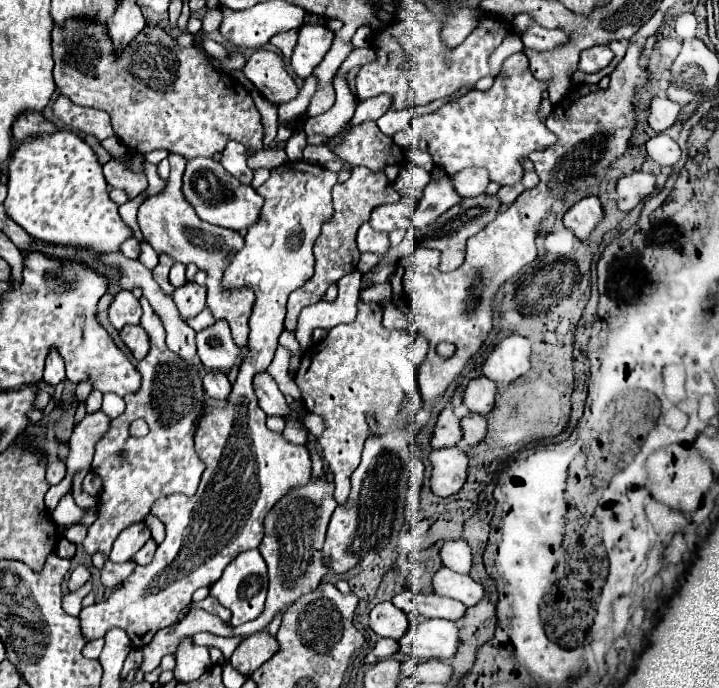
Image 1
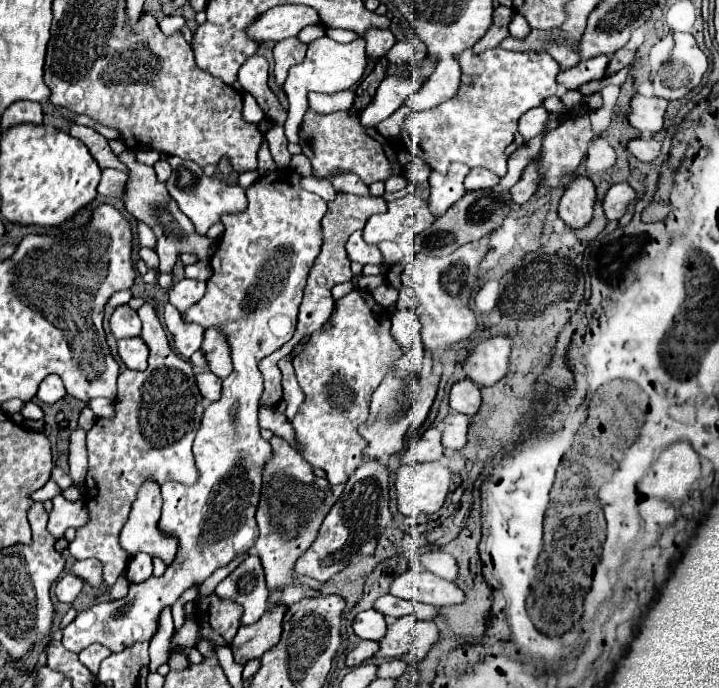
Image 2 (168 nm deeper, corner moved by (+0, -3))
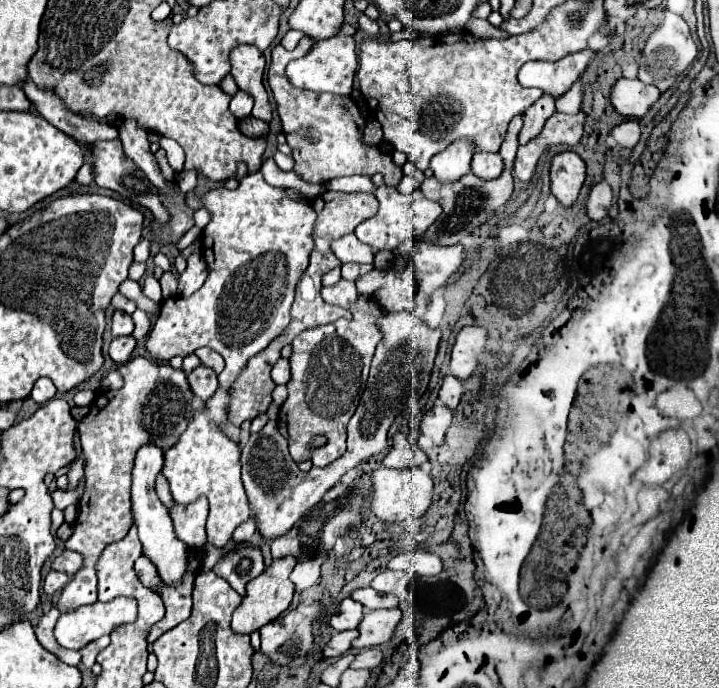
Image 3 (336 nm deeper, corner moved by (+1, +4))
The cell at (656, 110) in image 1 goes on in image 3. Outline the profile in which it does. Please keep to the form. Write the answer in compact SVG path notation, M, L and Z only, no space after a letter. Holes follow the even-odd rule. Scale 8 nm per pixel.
M618 78L610 88L610 102L618 114L626 118L642 118L660 98L660 90L640 80Z

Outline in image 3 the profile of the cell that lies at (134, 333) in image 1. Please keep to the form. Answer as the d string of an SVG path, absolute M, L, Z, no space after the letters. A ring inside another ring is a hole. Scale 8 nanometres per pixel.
M120 336L120 338L114 338L112 344L110 344L110 358L116 362L116 364L126 364L132 356L132 350L136 346L136 340L134 336Z

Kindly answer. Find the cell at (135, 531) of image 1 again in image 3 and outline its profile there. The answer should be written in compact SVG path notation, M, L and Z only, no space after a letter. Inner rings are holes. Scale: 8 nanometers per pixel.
M146 444L138 448L136 460L134 460L134 470L132 470L132 510L134 510L134 524L138 526L140 542L144 546L144 554L154 560L156 568L160 570L160 576L174 586L176 580L180 580L186 574L186 544L176 538L174 526L170 520L168 510L162 506L154 492L154 480L164 464L162 450L156 444Z

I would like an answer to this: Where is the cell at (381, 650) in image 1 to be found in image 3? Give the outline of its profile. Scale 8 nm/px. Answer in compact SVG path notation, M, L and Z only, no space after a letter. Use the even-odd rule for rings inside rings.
M342 630L342 632L332 632L332 638L328 640L328 644L324 646L322 654L326 658L338 658L342 656L346 650L350 650L352 640L358 636L356 630Z

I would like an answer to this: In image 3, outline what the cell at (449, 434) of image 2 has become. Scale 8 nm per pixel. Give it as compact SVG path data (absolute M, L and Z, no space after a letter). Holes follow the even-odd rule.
M434 402L434 406L422 416L420 424L418 424L418 434L424 434L428 438L432 438L432 442L436 446L440 446L444 442L444 434L448 430L448 426L452 424L452 410L446 408L444 404Z

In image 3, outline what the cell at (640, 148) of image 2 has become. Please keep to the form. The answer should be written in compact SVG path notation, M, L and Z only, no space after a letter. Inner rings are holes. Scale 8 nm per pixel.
M630 118L630 120L614 126L614 128L610 130L610 136L612 136L620 146L624 146L624 148L634 148L634 146L638 144L638 140L640 140L640 124L638 124L638 120Z

